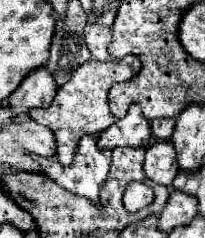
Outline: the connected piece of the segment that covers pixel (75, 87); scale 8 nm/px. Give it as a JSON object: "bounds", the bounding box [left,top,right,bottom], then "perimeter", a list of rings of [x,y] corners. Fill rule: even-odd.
{"bounds":[30,55,140,165],"perimeter":[[[126,55],[122,59],[112,59],[112,61],[90,59],[84,65],[80,65],[80,69],[76,69],[76,73],[72,73],[70,81],[58,89],[54,101],[48,107],[30,109],[30,119],[52,129],[52,133],[56,137],[56,155],[54,157],[60,165],[72,163],[74,151],[84,133],[100,133],[116,121],[108,107],[108,97],[106,97],[108,89],[114,83],[132,79],[138,71],[140,71],[140,59],[136,55]]]}

